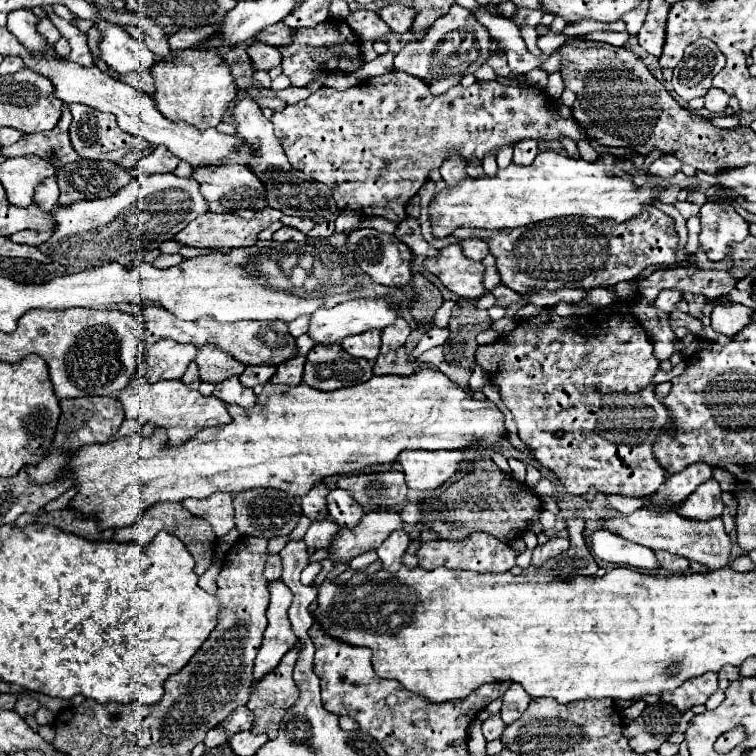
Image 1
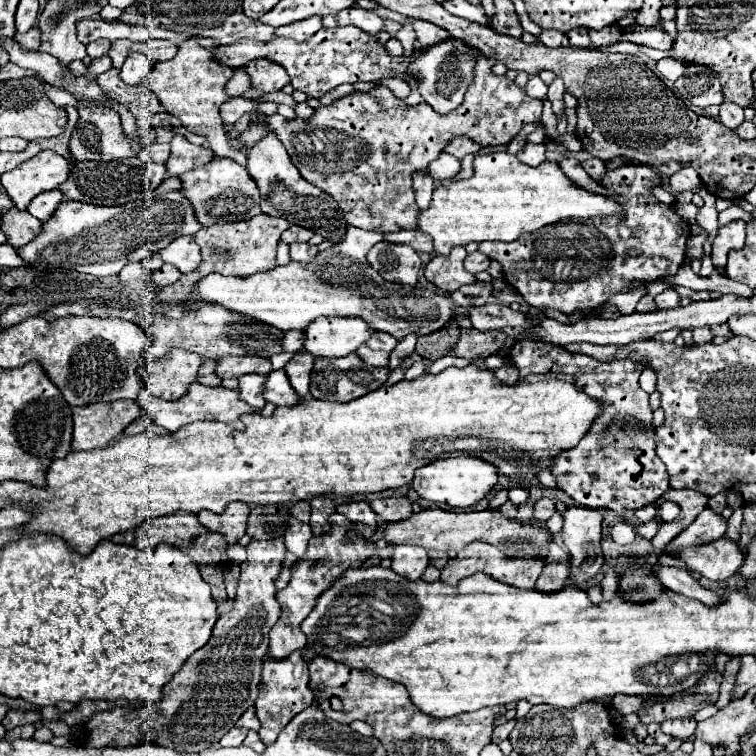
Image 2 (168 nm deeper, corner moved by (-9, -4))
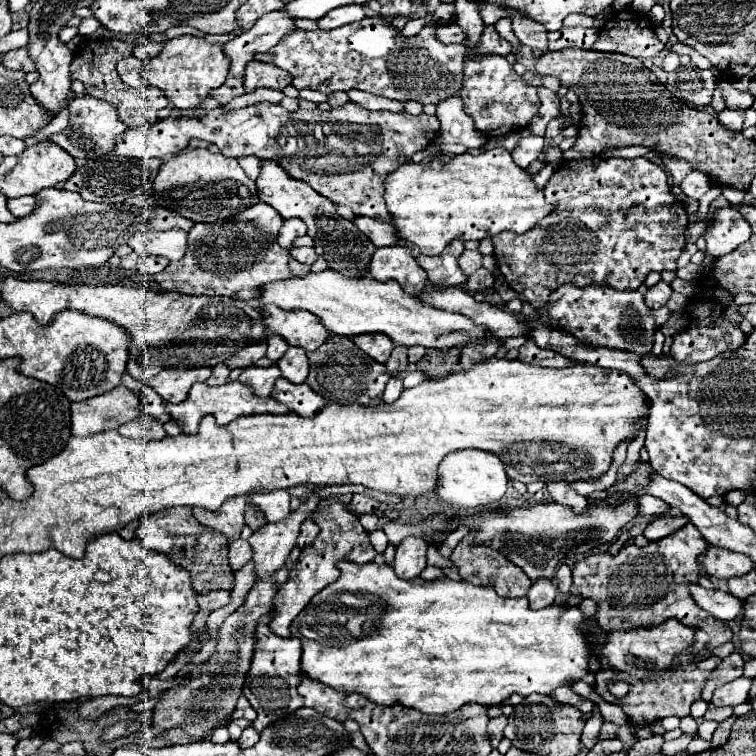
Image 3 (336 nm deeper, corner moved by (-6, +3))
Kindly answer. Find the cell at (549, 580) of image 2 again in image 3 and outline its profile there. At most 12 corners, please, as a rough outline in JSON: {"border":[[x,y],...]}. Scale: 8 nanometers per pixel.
{"border":[[542,578],[532,584],[528,598],[532,610],[546,608],[558,592],[556,582]]}

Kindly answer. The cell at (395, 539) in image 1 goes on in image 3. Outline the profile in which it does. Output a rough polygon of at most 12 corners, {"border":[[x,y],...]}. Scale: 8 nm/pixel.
{"border":[[404,538],[392,562],[404,580],[426,568],[426,540]]}

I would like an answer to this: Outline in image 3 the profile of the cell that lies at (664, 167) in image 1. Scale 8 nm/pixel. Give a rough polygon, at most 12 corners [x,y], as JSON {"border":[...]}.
{"border":[[692,170],[682,180],[682,192],[700,200],[710,190],[706,174]]}

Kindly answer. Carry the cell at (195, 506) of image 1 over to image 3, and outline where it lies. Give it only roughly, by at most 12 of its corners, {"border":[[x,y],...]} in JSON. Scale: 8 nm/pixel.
{"border":[[234,496],[216,512],[194,508],[204,526],[240,538],[246,498]]}

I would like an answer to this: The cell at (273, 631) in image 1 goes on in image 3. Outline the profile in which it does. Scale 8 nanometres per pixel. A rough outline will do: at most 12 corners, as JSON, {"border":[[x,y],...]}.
{"border":[[338,498],[314,512],[320,526],[274,596],[270,628],[290,636],[312,596],[338,579],[336,562],[372,562],[358,516]]}

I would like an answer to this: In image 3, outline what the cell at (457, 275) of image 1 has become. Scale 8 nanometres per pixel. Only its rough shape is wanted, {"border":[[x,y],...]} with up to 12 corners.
{"border":[[452,240],[442,256],[418,256],[436,288],[466,284],[458,266],[462,240]]}

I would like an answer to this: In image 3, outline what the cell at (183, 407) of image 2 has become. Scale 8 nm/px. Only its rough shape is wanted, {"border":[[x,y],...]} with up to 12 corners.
{"border":[[242,382],[194,384],[182,404],[166,404],[186,434],[206,414],[220,426],[246,414],[290,414]]}

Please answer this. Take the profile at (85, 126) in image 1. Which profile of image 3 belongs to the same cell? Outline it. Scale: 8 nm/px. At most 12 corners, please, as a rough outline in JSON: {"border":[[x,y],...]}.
{"border":[[70,100],[50,140],[78,160],[108,154],[126,132],[112,104]]}

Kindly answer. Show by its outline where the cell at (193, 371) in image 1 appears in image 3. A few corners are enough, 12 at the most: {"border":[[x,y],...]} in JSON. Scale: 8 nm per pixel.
{"border":[[226,364],[212,368],[208,386],[222,386],[228,380],[230,370]]}

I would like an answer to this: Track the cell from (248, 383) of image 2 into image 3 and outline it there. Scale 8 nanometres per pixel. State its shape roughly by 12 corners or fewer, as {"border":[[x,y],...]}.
{"border":[[250,366],[240,374],[240,382],[268,398],[280,368]]}

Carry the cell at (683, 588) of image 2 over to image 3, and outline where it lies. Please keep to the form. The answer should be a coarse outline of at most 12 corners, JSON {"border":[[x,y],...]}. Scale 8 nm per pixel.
{"border":[[692,584],[692,598],[720,622],[740,616],[742,602],[728,592]]}

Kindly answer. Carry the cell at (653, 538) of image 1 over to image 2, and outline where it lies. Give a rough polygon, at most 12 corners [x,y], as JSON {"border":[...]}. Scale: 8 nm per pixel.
{"border":[[729,537],[675,555],[711,581],[729,579],[745,559]]}

